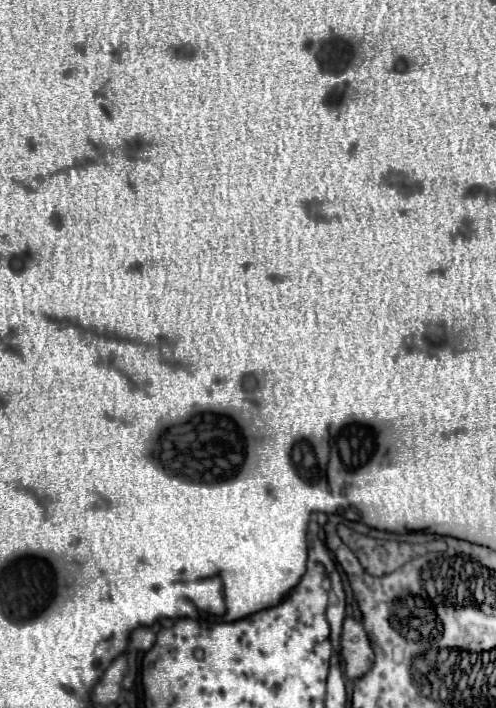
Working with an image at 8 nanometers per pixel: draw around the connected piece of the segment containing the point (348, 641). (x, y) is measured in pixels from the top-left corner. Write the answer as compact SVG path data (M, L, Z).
M345 618L343 636L341 636L341 656L345 660L345 676L355 680L363 676L375 660L371 642L361 622L355 618Z

